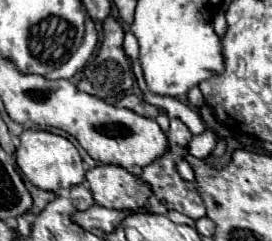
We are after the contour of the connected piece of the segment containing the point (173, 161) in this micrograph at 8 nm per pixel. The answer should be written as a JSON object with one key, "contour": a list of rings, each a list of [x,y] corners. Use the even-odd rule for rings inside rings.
{"contour":[[[171,144],[163,156],[159,156],[155,162],[151,162],[149,166],[145,166],[145,168],[141,170],[139,178],[141,178],[145,184],[149,184],[149,188],[151,188],[151,196],[149,196],[149,204],[147,204],[145,212],[167,214],[167,212],[171,212],[171,210],[177,210],[177,212],[181,212],[181,214],[191,216],[193,220],[199,220],[199,218],[203,218],[203,216],[207,214],[205,204],[203,204],[203,198],[201,198],[199,190],[197,190],[197,184],[183,180],[183,178],[179,176],[179,172],[177,172],[177,162],[179,162],[181,158],[185,158],[185,156],[187,156],[187,150],[185,150],[185,148]]]}

